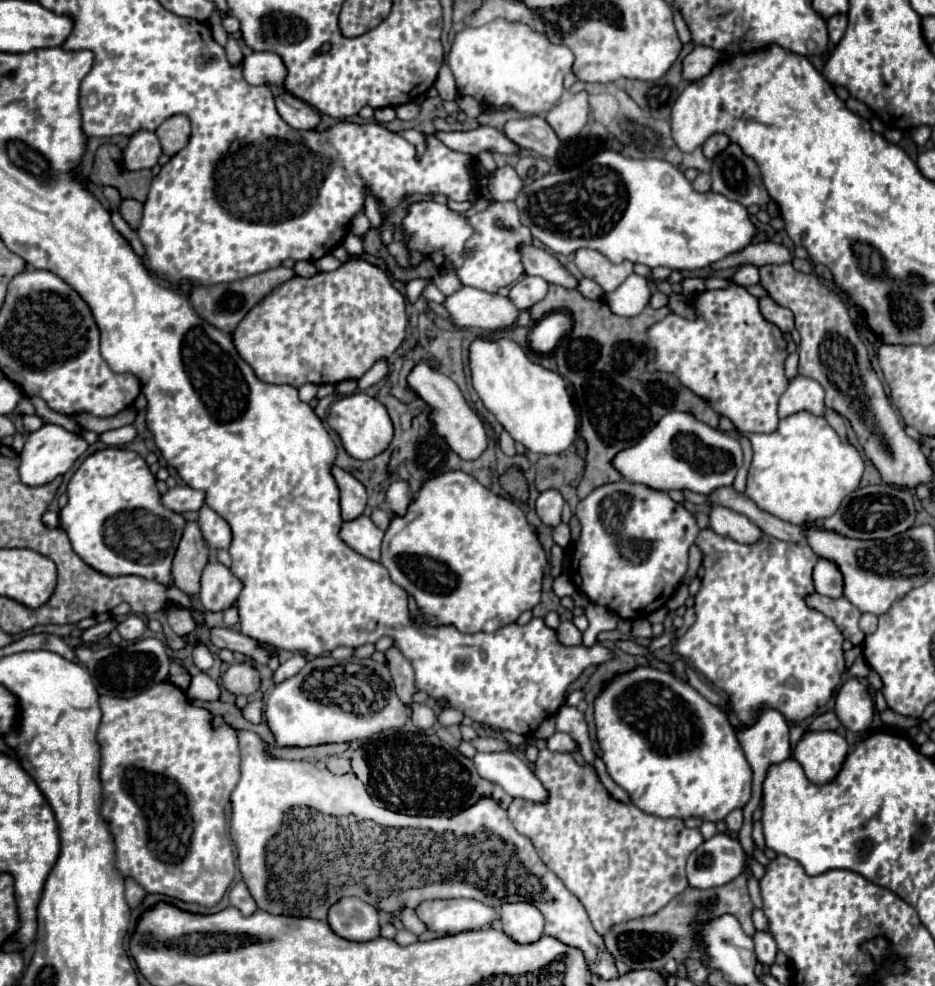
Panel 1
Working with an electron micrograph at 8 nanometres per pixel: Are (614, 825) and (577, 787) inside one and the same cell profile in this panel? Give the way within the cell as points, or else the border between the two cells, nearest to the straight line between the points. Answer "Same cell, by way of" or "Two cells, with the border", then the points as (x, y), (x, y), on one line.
Same cell, by way of (606, 834), (600, 822), (589, 814)

